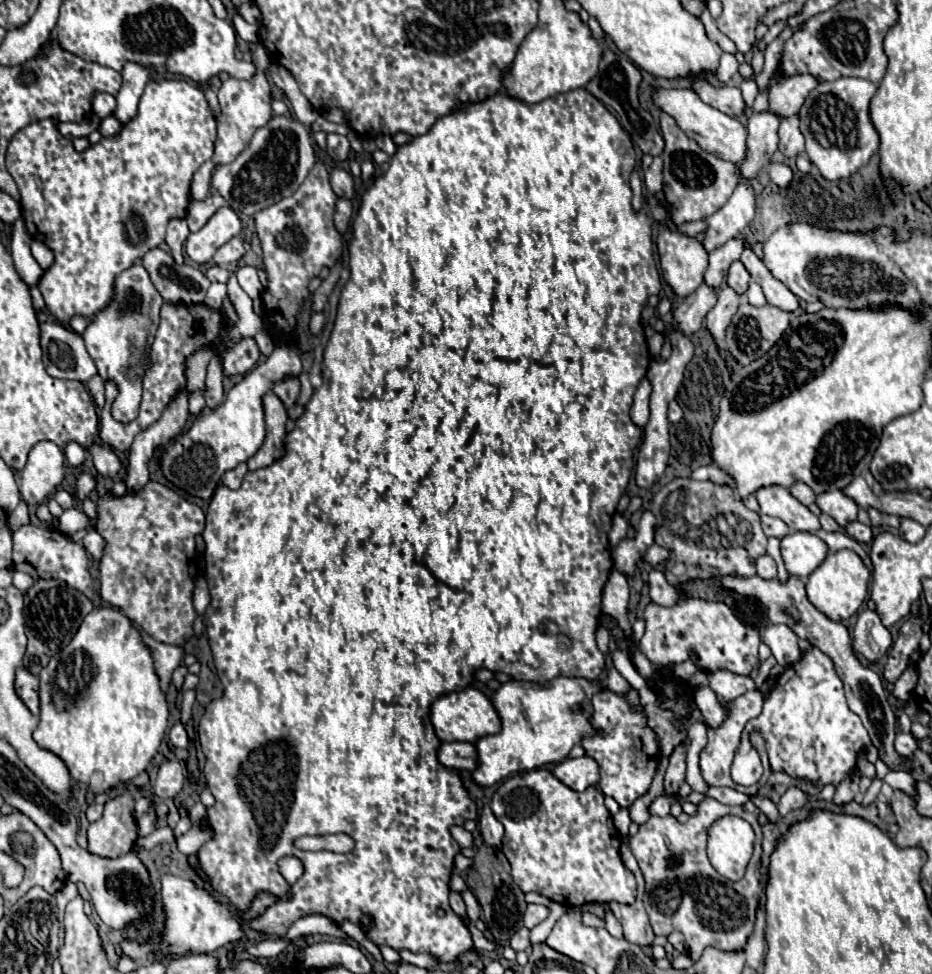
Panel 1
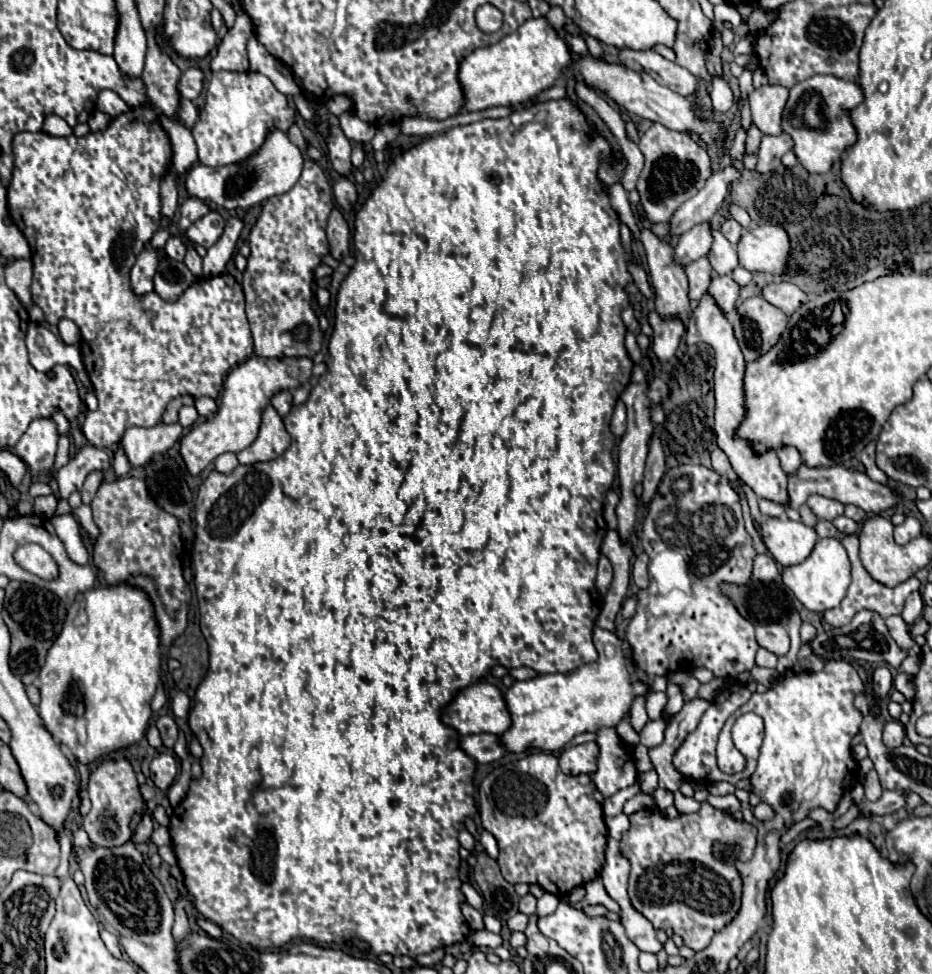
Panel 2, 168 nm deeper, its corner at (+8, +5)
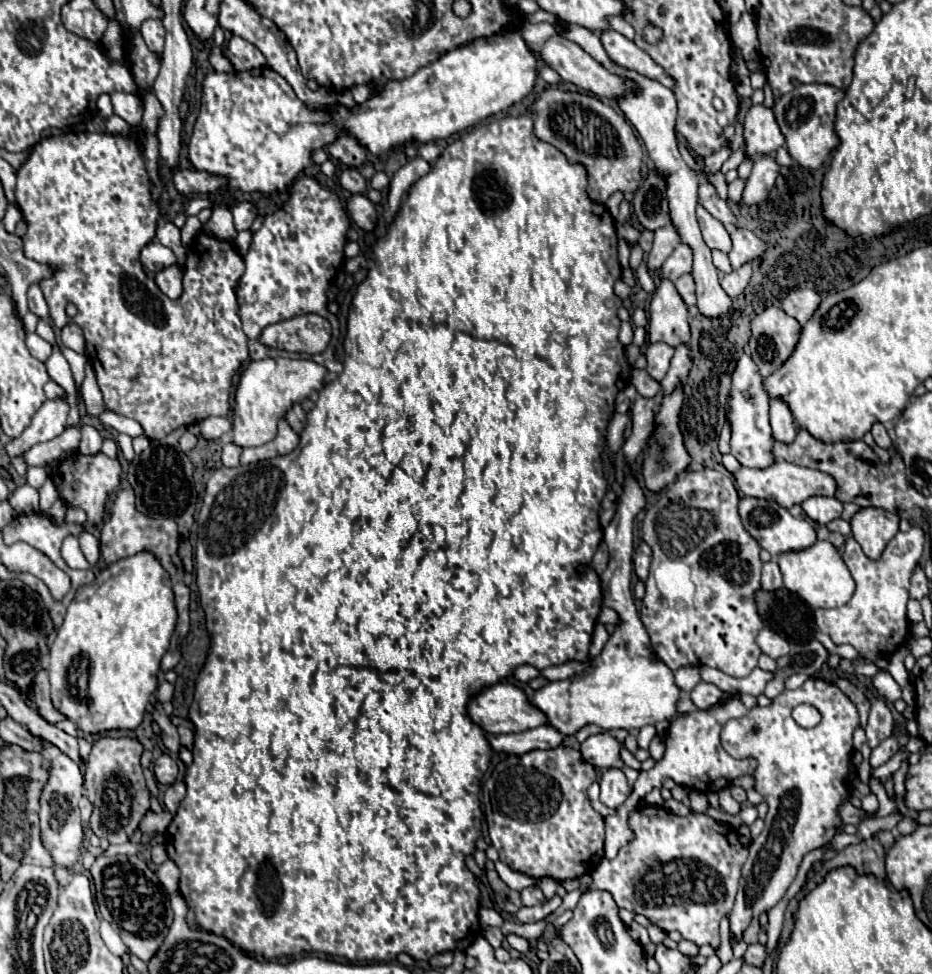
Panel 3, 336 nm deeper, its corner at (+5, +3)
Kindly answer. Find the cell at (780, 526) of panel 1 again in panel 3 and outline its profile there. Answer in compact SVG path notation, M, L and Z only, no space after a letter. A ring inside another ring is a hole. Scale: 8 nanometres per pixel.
M777 460L767 468L739 466L739 470L733 476L741 494L775 500L787 508L791 508L793 504L801 504L809 496L835 496L835 480L829 474L823 474L819 470L811 470L805 466L795 466L785 460Z

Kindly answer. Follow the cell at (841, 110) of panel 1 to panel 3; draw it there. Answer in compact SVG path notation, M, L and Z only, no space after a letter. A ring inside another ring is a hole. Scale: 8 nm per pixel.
M803 84L791 90L789 94L781 96L773 104L773 114L785 136L787 150L803 168L819 168L831 156L831 150L839 144L833 122L835 122L837 102L841 100L843 100L843 92L835 86Z

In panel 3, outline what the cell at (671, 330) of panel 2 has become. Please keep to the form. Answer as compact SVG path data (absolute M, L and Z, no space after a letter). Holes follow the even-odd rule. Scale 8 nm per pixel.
M657 342L657 344L651 344L647 346L645 350L645 356L647 356L647 372L651 378L655 378L657 382L661 382L669 370L669 362L673 358L673 348L663 344L663 342Z

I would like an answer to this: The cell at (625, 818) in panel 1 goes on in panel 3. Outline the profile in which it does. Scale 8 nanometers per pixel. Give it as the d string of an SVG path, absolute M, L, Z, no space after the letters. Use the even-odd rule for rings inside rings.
M733 694L729 698L729 702L721 704L717 710L695 710L691 714L685 714L677 720L673 720L669 724L669 730L665 734L665 756L655 764L653 770L645 772L641 770L635 784L633 784L633 792L629 794L629 798L615 810L615 814L605 816L605 858L615 858L615 854L619 852L619 848L623 848L627 842L633 840L633 830L629 828L629 816L631 812L637 808L639 800L651 792L653 788L661 788L665 778L675 780L681 786L687 786L691 790L709 794L709 792L719 792L721 788L725 788L733 778L737 776L745 776L749 772L755 770L755 760L753 758L743 758L743 760L735 760L731 758L725 748L721 746L719 734L721 728L725 726L727 720L731 718L741 718L745 716L751 708L757 706L757 698L749 696L749 694Z

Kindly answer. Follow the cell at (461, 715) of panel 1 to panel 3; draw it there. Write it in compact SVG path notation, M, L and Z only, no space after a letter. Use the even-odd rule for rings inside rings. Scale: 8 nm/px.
M499 682L499 684L493 684L493 686L485 688L483 692L479 692L477 696L471 698L467 710L469 710L471 720L475 724L479 724L489 734L525 732L525 730L537 728L537 726L547 722L547 716L537 706L531 704L527 694L521 688L517 688L517 686L509 684L509 682Z

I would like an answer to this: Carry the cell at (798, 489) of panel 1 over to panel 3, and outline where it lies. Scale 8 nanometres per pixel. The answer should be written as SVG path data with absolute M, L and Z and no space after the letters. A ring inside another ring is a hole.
M769 398L769 420L773 428L773 438L781 442L795 440L795 420L783 398Z

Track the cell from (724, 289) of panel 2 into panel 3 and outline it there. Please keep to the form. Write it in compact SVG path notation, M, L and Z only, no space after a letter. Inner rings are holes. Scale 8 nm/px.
M747 262L747 264L743 264L741 268L725 274L725 276L721 278L721 288L723 288L731 298L735 298L735 296L739 296L739 294L745 290L745 286L749 284L749 278L751 278L751 264Z

